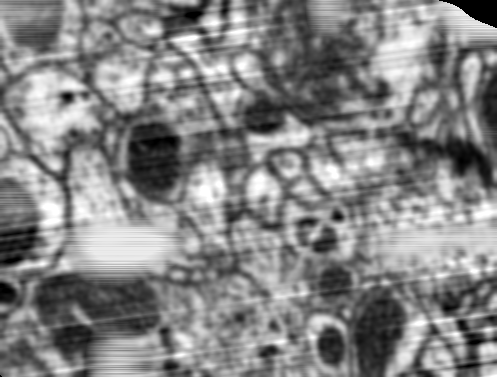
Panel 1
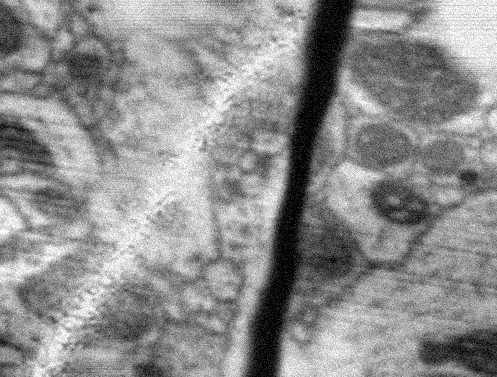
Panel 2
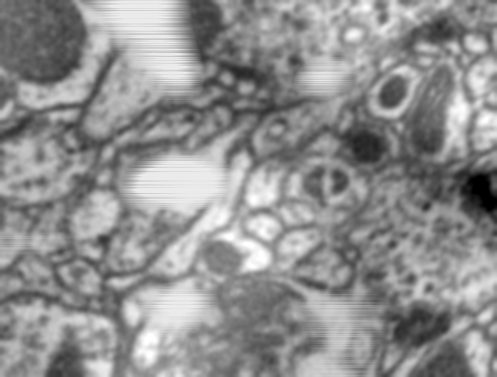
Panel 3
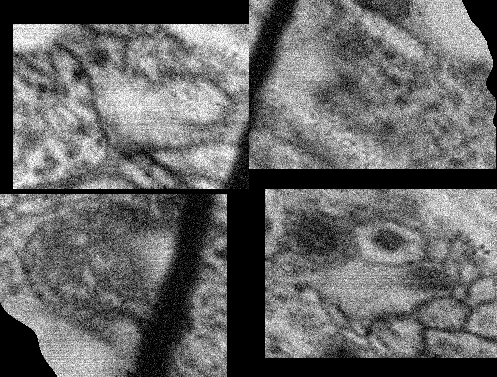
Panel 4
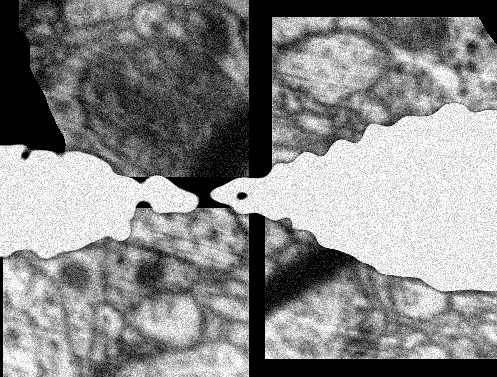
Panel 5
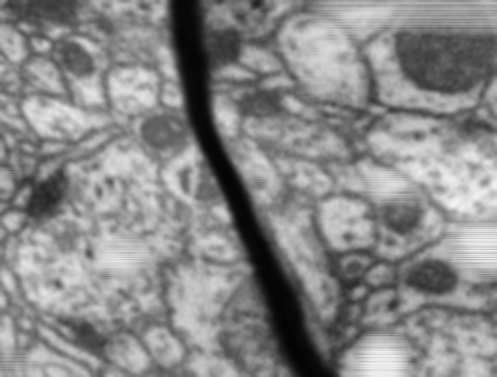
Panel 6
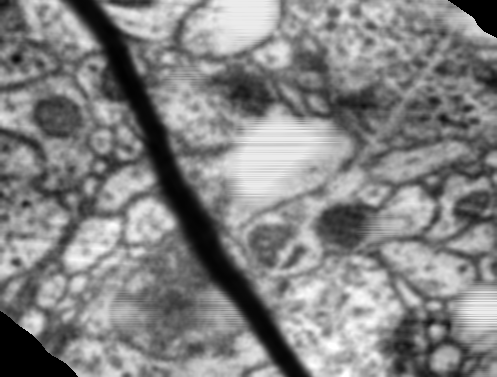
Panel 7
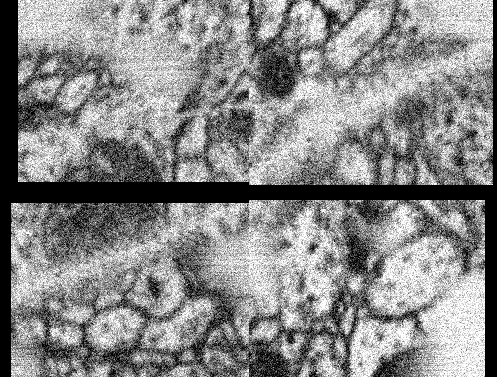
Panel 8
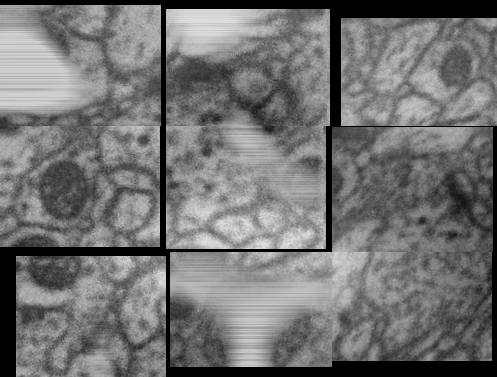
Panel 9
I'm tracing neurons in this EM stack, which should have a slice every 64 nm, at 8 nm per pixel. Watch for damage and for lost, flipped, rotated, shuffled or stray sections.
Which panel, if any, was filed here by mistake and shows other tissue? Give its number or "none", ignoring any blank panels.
2

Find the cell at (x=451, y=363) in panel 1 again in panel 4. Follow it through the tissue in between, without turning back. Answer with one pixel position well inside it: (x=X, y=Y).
(x=399, y=337)

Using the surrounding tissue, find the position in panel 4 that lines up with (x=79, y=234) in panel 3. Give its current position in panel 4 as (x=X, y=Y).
(x=159, y=84)

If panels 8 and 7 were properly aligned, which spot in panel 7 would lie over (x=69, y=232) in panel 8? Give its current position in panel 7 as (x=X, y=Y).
(x=159, y=325)

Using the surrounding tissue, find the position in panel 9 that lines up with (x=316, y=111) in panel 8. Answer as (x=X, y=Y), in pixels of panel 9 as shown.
(x=315, y=108)

